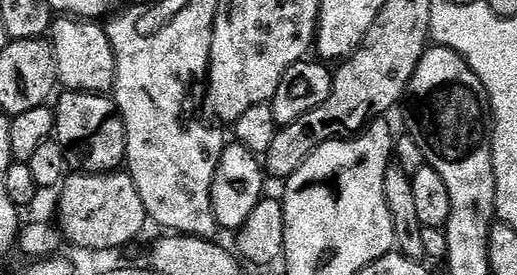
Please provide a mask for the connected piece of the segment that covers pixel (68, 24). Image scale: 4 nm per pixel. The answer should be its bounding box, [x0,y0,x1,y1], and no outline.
[51,16,117,95]

